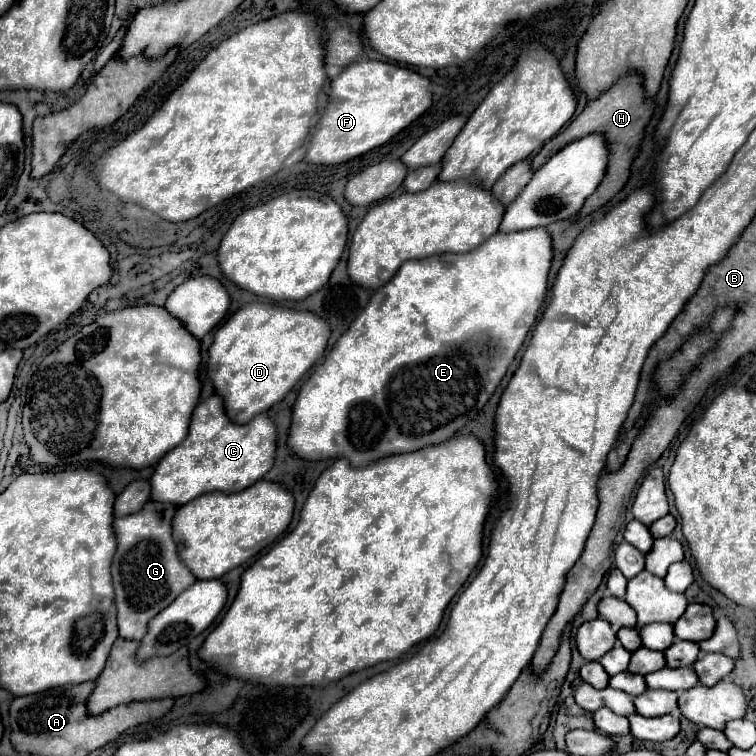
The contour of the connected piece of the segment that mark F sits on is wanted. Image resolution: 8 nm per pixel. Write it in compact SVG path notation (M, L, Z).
M377 60L355 62L331 80L331 100L309 142L305 160L325 166L353 160L389 142L423 116L431 108L431 102L431 80L415 70Z

